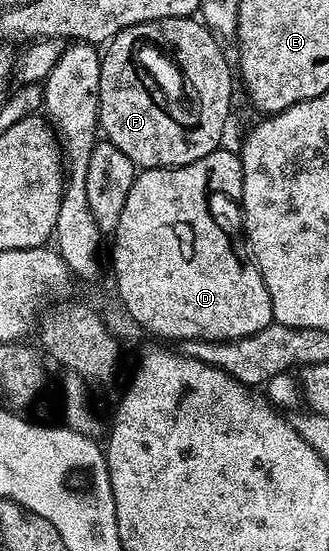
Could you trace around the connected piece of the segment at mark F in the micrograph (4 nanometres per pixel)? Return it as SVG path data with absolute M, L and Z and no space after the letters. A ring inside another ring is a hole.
M187 17L185 19L157 19L156 21L148 21L147 23L141 23L140 25L132 25L128 29L124 29L123 31L121 31L115 39L111 39L109 43L105 44L104 50L101 52L102 64L100 65L100 105L98 106L98 125L99 125L101 134L105 136L105 138L108 140L109 143L111 143L112 145L116 145L116 149L120 149L120 153L124 153L126 156L128 156L130 160L134 162L135 168L145 169L147 167L183 167L184 165L188 165L192 161L200 161L200 157L208 157L209 155L214 155L215 152L217 152L216 149L218 147L218 142L221 141L222 134L224 134L226 131L226 122L228 122L230 119L230 102L232 102L234 99L234 83L236 87L236 75L235 75L235 72L232 70L231 60L230 60L230 63L228 60L226 60L226 55L224 52L222 52L221 46L223 47L223 44L219 42L214 32L207 29L205 23L199 21L197 18L194 18L194 17ZM140 35L146 35L146 43L150 43L150 47L156 47L156 41L160 41L160 37L162 37L162 43L164 43L164 39L166 39L166 45L168 45L168 41L170 41L170 43L174 43L174 45L178 45L178 49L180 49L180 61L182 61L182 67L184 67L184 71L188 73L188 79L190 79L190 81L192 81L192 85L194 85L194 87L198 89L198 95L200 95L200 97L202 97L202 101L204 101L204 109L202 109L202 111L206 111L206 113L202 113L202 115L200 115L200 123L202 123L202 127L196 127L196 129L190 129L190 131L186 131L186 135L184 135L184 131L180 131L180 129L178 129L178 127L176 127L174 123L168 123L168 119L162 119L162 117L158 117L158 109L156 109L156 107L152 105L152 101L150 101L150 99L146 97L146 93L142 93L142 91L138 89L138 79L136 79L136 75L134 75L134 65L136 65L136 63L134 63L134 61L128 61L128 57L130 57L130 51L132 51L132 47L130 47L130 43L132 43L134 39L136 39L136 41L140 43Z

